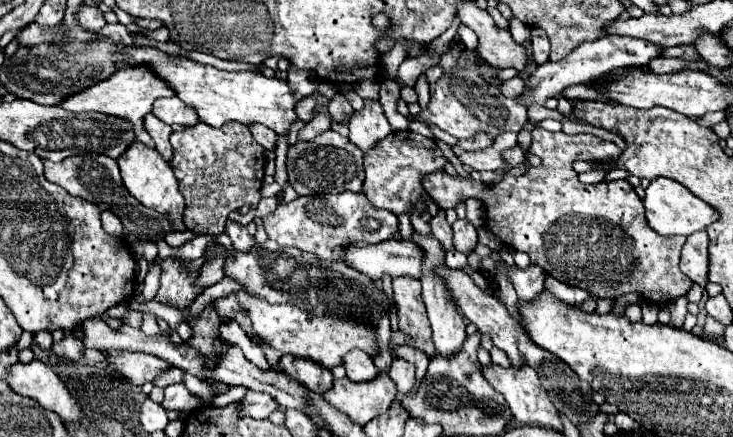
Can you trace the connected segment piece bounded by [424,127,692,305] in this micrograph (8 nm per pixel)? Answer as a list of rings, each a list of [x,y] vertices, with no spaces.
[[[536,127],[532,131],[532,145],[528,153],[540,157],[540,167],[532,167],[528,161],[526,173],[520,177],[504,175],[502,181],[486,185],[480,181],[464,179],[464,177],[450,177],[446,171],[436,171],[434,175],[426,175],[426,193],[434,199],[434,203],[440,209],[454,209],[458,203],[464,203],[468,197],[474,197],[484,203],[486,207],[486,227],[506,245],[510,245],[514,251],[524,251],[528,253],[530,261],[540,265],[550,277],[572,285],[580,287],[594,297],[620,297],[626,293],[640,293],[642,297],[658,303],[658,305],[668,305],[676,297],[684,295],[692,281],[680,271],[678,261],[680,261],[680,249],[684,245],[684,237],[662,237],[650,229],[644,217],[644,207],[642,199],[636,195],[634,187],[622,179],[616,183],[614,181],[604,181],[598,185],[584,185],[578,181],[578,173],[574,171],[572,163],[574,161],[598,161],[614,157],[621,154],[618,145],[604,141],[596,135],[590,133],[580,133],[580,135],[566,135],[566,133],[552,133],[546,129]]]

